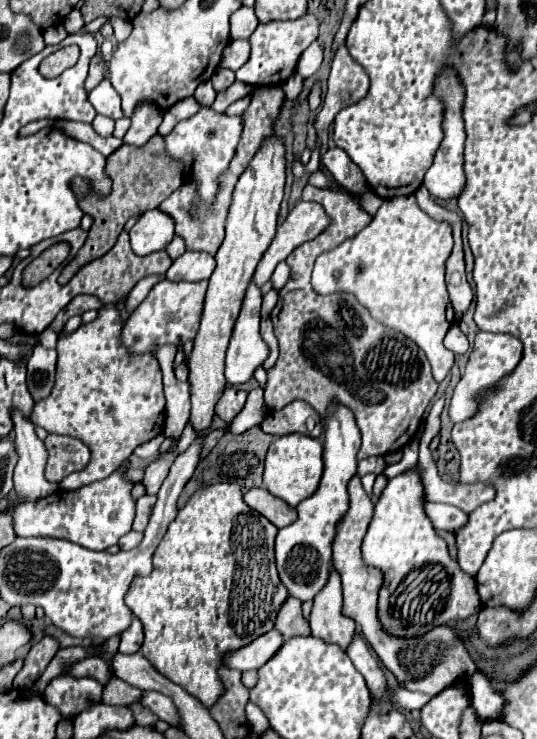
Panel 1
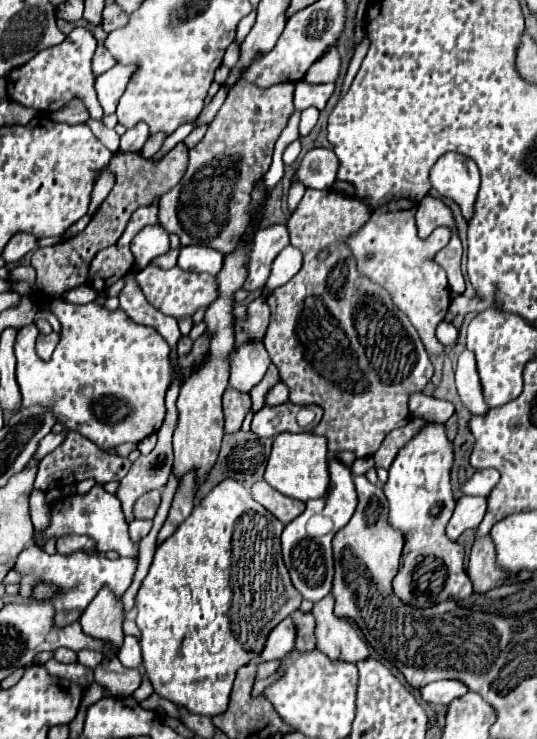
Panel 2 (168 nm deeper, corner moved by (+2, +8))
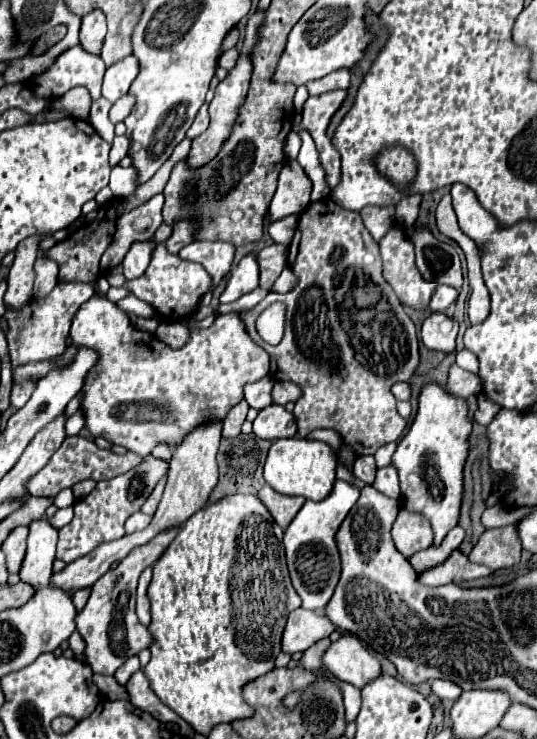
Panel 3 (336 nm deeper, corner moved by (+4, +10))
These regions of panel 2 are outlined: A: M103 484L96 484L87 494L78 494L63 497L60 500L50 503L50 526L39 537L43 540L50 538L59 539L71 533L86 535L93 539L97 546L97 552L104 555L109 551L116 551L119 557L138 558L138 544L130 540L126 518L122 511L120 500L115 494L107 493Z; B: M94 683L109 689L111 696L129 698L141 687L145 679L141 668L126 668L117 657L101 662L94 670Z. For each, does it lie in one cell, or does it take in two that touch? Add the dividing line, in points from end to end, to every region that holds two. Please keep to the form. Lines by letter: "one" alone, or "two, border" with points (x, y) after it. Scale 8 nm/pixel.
A: one
B: one

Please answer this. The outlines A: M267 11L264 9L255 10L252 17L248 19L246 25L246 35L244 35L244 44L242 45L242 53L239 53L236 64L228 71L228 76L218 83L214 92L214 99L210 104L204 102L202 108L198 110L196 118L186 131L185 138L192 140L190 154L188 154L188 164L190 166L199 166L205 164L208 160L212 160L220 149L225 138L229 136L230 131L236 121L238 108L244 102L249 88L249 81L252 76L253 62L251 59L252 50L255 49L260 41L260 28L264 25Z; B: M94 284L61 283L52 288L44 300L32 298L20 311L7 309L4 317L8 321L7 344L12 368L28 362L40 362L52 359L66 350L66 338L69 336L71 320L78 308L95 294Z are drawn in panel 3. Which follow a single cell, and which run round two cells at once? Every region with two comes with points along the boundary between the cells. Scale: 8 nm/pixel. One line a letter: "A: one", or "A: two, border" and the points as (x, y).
A: two, border (209, 104), (208, 126), (193, 140)
B: one

